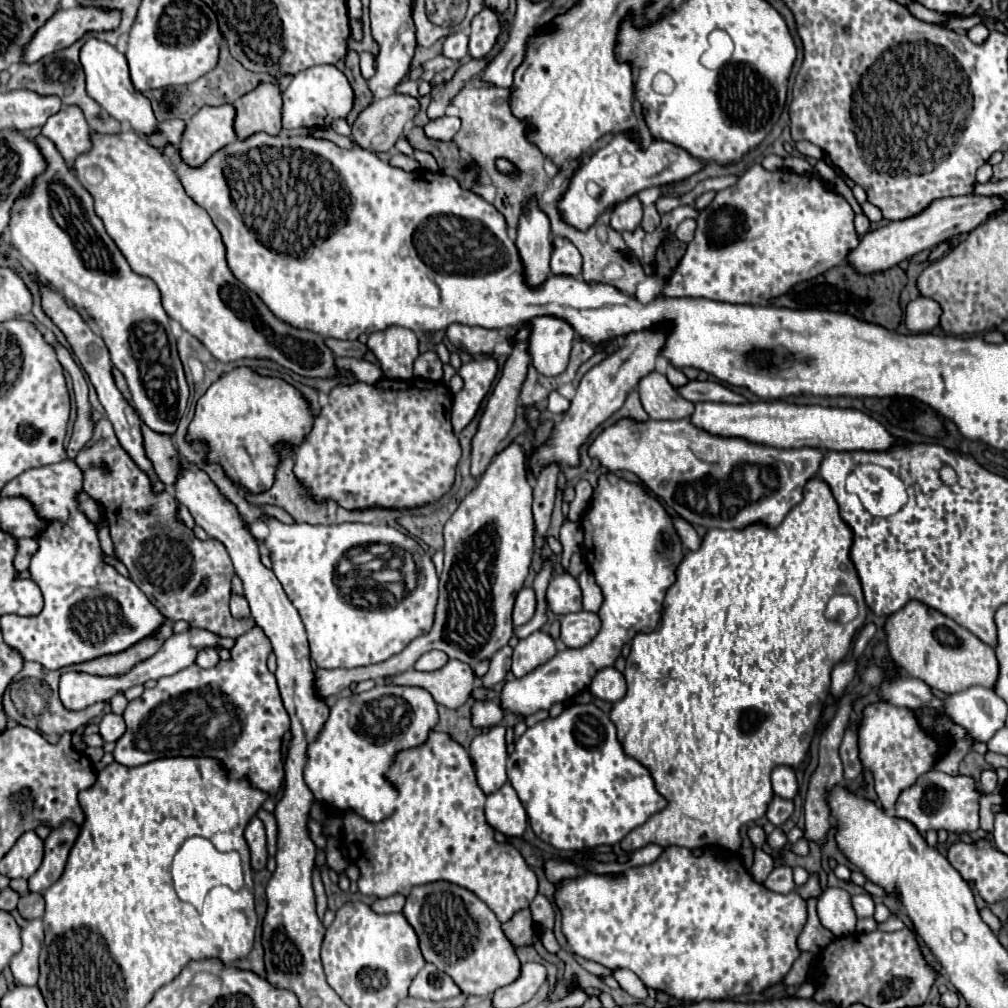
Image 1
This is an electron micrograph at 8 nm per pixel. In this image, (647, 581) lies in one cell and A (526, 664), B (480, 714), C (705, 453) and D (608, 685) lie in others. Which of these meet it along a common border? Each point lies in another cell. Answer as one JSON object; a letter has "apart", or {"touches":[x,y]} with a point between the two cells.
{"A":{"touches":[537,667]},"B":{"touches":[500,707]},"C":{"touches":[666,509]},"D":{"touches":[597,672]}}

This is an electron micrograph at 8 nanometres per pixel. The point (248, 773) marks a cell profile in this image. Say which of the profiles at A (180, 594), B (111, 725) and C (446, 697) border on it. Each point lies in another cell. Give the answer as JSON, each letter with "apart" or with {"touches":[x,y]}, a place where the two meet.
{"A":{"touches":[246,632]},"B":{"touches":[125,729]},"C":"apart"}

